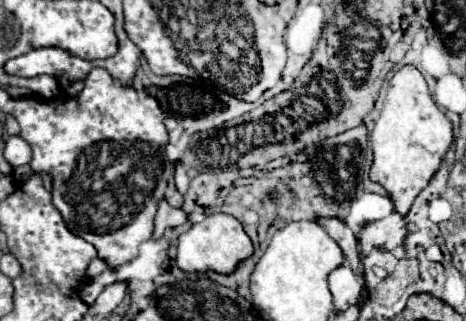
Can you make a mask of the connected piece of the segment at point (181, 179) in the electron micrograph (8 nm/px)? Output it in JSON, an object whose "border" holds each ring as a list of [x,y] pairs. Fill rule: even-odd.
{"border":[[[176,163],[176,187],[180,193],[186,193],[188,189],[188,183],[190,183],[190,177],[186,175],[186,169],[182,163]]]}

